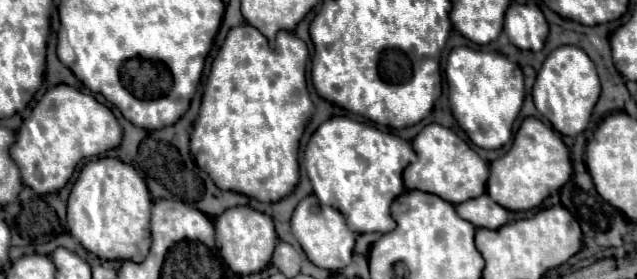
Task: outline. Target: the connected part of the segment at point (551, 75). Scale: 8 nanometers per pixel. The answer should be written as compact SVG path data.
M561 46L553 50L543 62L533 86L533 102L537 110L563 136L577 136L587 128L591 112L599 100L599 94L601 84L595 64L577 46Z

